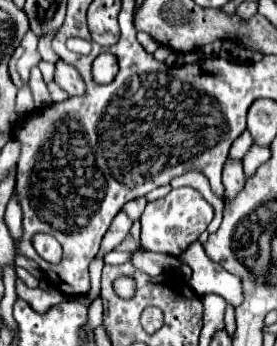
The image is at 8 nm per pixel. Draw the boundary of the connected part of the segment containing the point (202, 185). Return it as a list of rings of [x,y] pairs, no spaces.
[[[188,171],[188,173],[184,173],[184,175],[176,177],[176,179],[172,179],[170,185],[172,185],[174,189],[176,189],[176,187],[182,187],[182,185],[188,185],[188,187],[194,187],[196,191],[200,191],[202,197],[214,207],[214,219],[212,219],[212,223],[208,225],[208,233],[214,233],[214,231],[220,227],[224,203],[212,193],[210,183],[208,183],[208,179],[206,179],[202,173],[198,173],[198,171]]]

